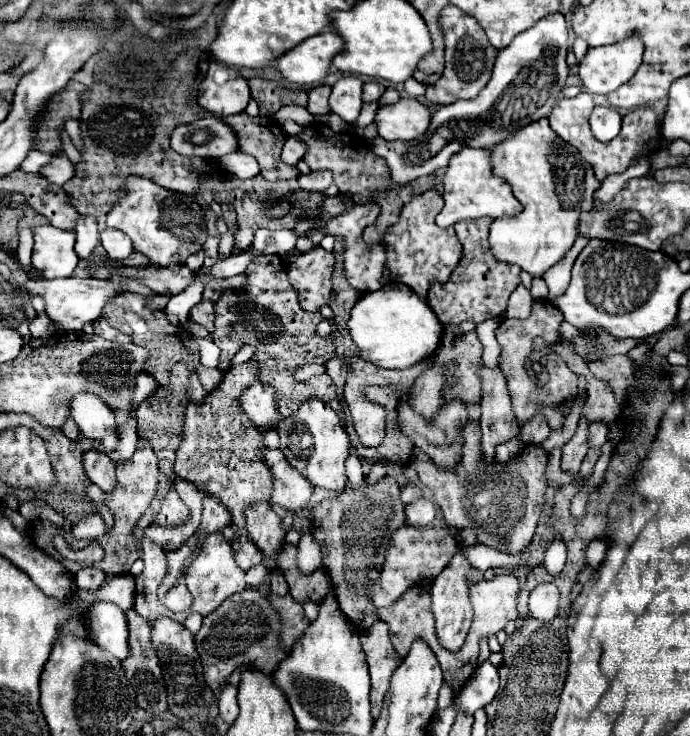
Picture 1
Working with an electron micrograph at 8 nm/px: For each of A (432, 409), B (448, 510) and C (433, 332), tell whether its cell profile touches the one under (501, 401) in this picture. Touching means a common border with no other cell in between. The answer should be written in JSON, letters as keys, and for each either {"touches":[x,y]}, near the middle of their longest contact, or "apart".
{"A":{"touches":[481,384]},"B":{"touches":[480,447]},"C":"apart"}

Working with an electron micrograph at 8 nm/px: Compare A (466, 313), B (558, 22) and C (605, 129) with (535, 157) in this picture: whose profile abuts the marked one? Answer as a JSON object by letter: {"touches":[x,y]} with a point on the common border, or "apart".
{"A":{"touches":[493,254]},"B":{"touches":[517,130]},"C":"apart"}

